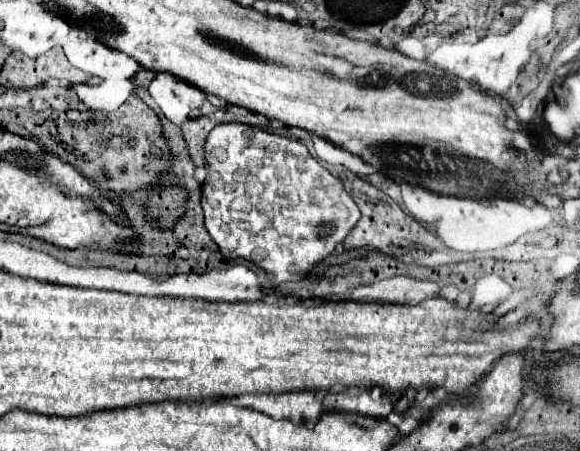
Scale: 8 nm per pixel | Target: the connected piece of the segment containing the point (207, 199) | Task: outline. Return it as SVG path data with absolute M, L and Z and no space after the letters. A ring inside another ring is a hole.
M224 122L224 124L218 124L216 128L210 130L206 144L204 144L204 160L206 160L206 180L204 180L204 186L202 186L202 208L204 208L204 224L206 224L208 234L218 244L224 258L232 258L232 260L244 258L244 260L256 264L258 268L262 268L270 276L270 288L280 286L282 282L296 282L296 280L306 278L318 262L328 258L336 250L336 246L344 242L344 238L350 234L350 230L356 226L356 222L360 218L360 210L354 204L354 200L350 198L350 194L344 190L342 182L338 178L334 178L324 166L320 166L310 156L308 148L304 144L300 144L298 140L278 136L278 134L270 134L268 130L256 128L256 126L250 126L250 124Z

